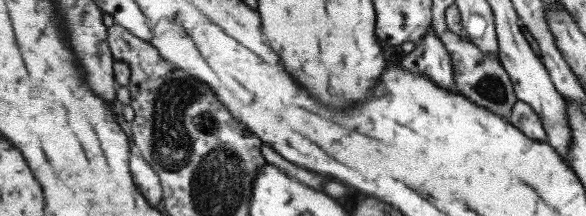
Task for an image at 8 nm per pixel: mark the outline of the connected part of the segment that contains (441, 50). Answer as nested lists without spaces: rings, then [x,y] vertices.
[[[429,27],[425,36],[415,44],[414,49],[403,58],[403,67],[411,72],[427,75],[440,88],[456,92],[454,64],[443,39],[437,35],[435,27]]]

